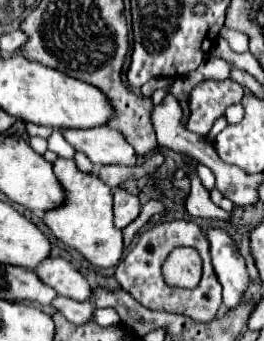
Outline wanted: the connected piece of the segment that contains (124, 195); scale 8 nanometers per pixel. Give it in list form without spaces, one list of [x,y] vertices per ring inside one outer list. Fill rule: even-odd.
[[[123,188],[113,190],[113,212],[115,212],[115,226],[125,228],[129,222],[133,222],[139,216],[141,204],[139,198],[129,194]]]

